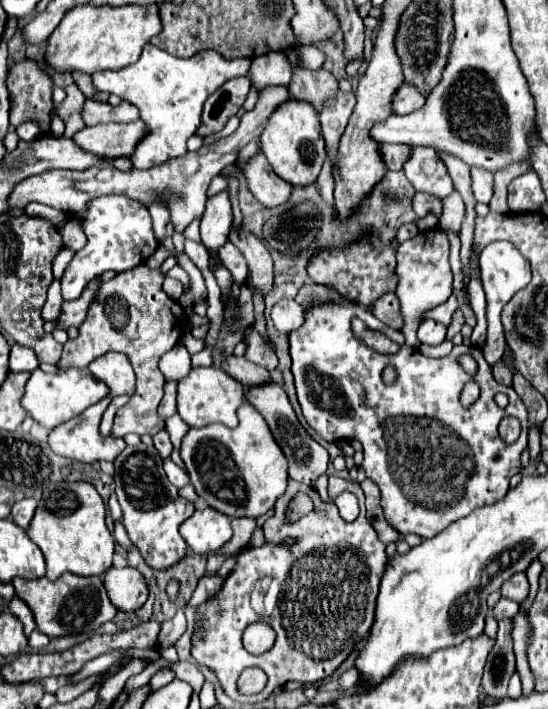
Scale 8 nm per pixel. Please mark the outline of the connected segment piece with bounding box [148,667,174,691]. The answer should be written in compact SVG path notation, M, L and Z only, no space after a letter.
M162 667L162 669L150 679L150 683L148 683L148 685L150 685L150 691L156 691L156 689L168 685L172 679L174 679L174 673L172 673L168 667Z

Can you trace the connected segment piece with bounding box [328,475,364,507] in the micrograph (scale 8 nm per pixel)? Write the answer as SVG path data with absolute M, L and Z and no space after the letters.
M330 477L328 479L328 495L334 499L338 493L342 493L342 491L350 491L350 493L354 493L356 497L358 497L358 501L360 501L360 507L364 507L364 493L362 493L362 487L358 485L358 483L354 483L354 481L346 481L346 479L340 479L340 477Z

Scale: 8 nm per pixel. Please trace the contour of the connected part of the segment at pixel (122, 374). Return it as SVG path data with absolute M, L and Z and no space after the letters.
M108 353L88 365L94 377L100 377L110 387L110 397L134 393L134 371L122 353Z

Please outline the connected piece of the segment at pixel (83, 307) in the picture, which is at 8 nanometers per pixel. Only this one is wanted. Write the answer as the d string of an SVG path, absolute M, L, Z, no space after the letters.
M92 279L88 283L88 287L84 289L84 293L80 295L80 299L76 299L76 301L64 301L62 309L60 309L62 313L56 319L56 327L58 329L64 329L64 331L68 327L80 327L84 323L84 319L86 319L88 305L92 303L92 297L98 291L98 287L100 287L100 281L98 279Z

